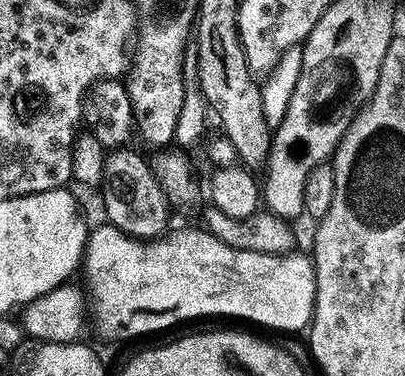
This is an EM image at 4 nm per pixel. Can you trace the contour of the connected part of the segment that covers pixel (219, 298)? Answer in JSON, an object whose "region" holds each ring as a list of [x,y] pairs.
{"region":[[[105,223],[89,230],[86,238],[86,248],[82,254],[80,273],[86,276],[86,289],[90,292],[88,297],[88,313],[94,316],[94,325],[98,333],[108,340],[114,341],[117,337],[142,337],[145,333],[158,333],[161,329],[170,329],[177,321],[190,321],[193,317],[243,317],[246,321],[255,321],[258,325],[267,325],[270,329],[302,329],[309,326],[314,315],[314,292],[317,291],[314,282],[314,262],[309,256],[296,257],[294,253],[261,254],[260,251],[238,250],[228,246],[216,238],[205,228],[178,229],[159,235],[153,239],[139,239],[130,237],[116,226]]]}

